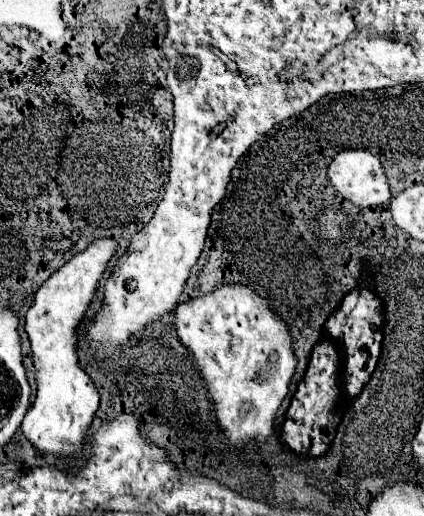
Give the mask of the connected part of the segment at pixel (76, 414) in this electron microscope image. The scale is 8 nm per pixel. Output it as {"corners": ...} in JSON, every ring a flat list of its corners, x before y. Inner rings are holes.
{"corners":[[100,238,84,252,60,266,36,292,36,300,26,314,26,332,32,344,36,368,36,400,24,416,22,432,40,450,52,456,78,456,88,424,98,410,98,390,78,364,78,326,82,324,98,282,116,254,114,238]]}

